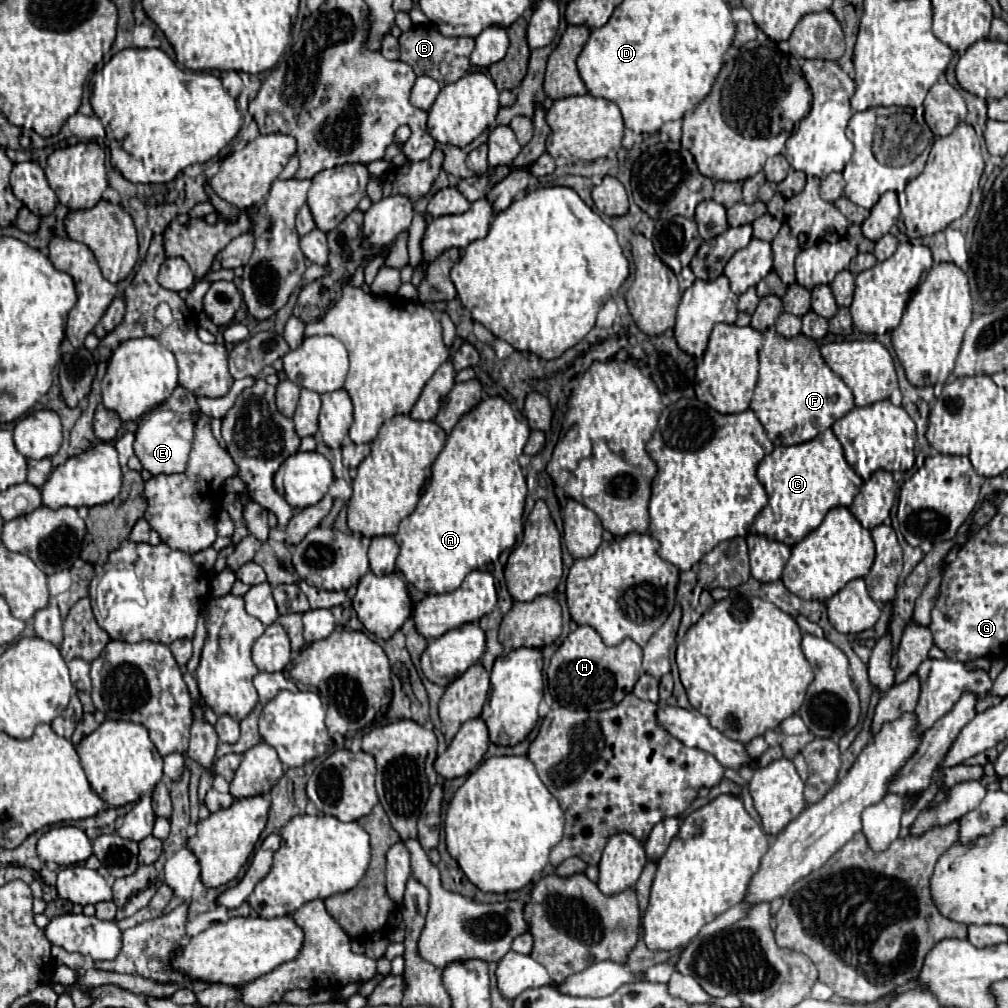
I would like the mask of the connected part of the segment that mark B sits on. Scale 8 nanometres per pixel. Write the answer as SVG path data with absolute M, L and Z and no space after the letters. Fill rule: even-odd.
M414 26L412 30L408 30L400 36L400 60L410 64L418 76L422 76L422 74L432 76L440 84L456 82L470 70L472 50L474 50L474 38L448 38L448 36L442 36L434 26ZM442 62L448 62L452 68L450 74L446 74L446 76L440 74Z

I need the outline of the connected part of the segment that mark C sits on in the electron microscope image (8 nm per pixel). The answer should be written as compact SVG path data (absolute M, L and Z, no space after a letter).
M830 428L808 442L774 448L774 452L764 456L760 462L758 480L768 492L768 504L756 516L750 532L788 546L794 546L806 534L816 530L830 508L850 506L864 484L864 480L846 462L842 444Z

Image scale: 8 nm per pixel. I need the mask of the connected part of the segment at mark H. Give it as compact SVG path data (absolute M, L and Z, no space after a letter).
M578 626L568 634L550 660L548 690L556 704L564 708L606 710L632 692L640 674L640 662L642 648L634 640L626 638L618 646L606 646L594 628Z

